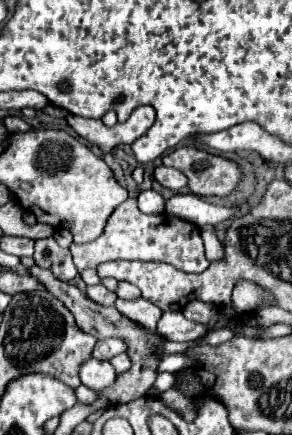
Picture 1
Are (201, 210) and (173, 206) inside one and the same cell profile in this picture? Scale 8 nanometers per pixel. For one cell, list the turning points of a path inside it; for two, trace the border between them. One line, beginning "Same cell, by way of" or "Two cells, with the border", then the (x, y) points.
Same cell, by way of (187, 203)

